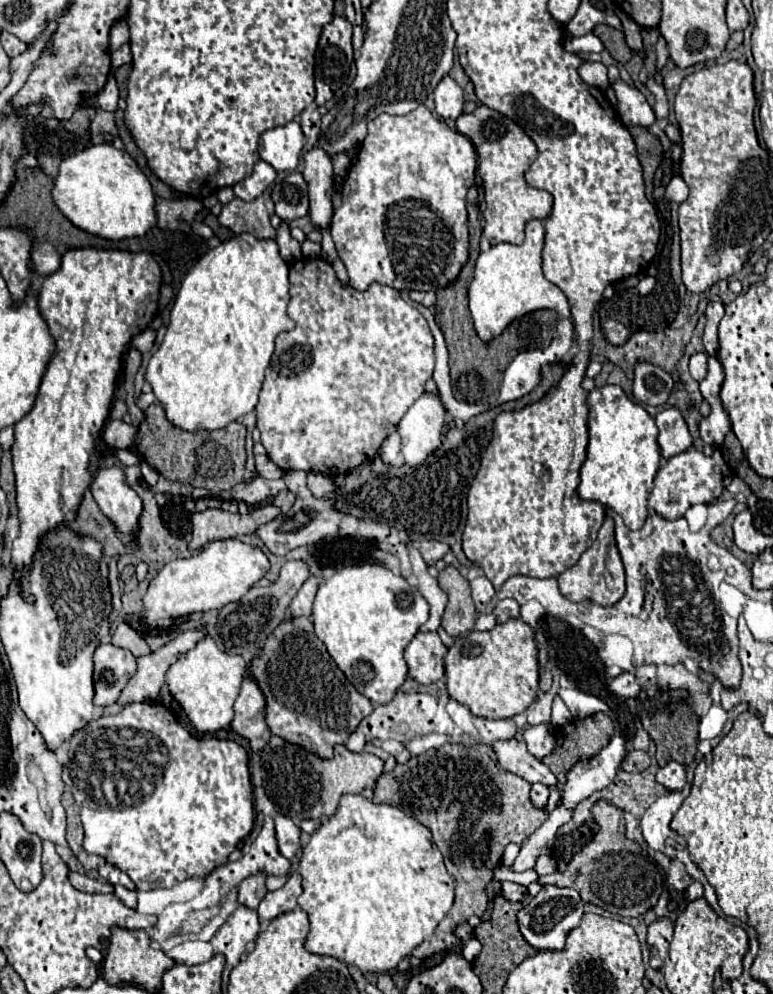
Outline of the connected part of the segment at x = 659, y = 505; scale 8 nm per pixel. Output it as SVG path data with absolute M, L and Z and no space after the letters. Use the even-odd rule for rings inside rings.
M691 447L689 451L679 453L665 461L665 465L659 469L655 477L655 487L649 493L649 507L653 507L659 517L665 517L669 521L683 517L691 505L713 503L725 489L723 485L725 475L729 475L729 467L723 463L723 459L715 461L713 457L707 457Z

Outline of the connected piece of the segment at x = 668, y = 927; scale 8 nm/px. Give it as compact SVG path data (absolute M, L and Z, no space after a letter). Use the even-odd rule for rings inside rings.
M657 919L655 923L649 925L649 933L647 933L647 943L651 947L649 965L653 969L661 969L663 967L663 961L669 955L671 935L673 935L673 923L669 919Z

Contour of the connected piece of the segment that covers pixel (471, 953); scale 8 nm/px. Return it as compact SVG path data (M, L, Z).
M473 937L473 939L469 939L469 941L465 943L465 947L463 947L463 957L465 957L467 961L473 961L473 959L479 955L479 951L481 951L481 943Z

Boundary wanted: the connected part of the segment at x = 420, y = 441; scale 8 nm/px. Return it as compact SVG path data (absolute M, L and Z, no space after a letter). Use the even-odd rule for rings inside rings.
M421 395L399 421L401 453L407 465L421 465L441 445L445 407L439 397Z

